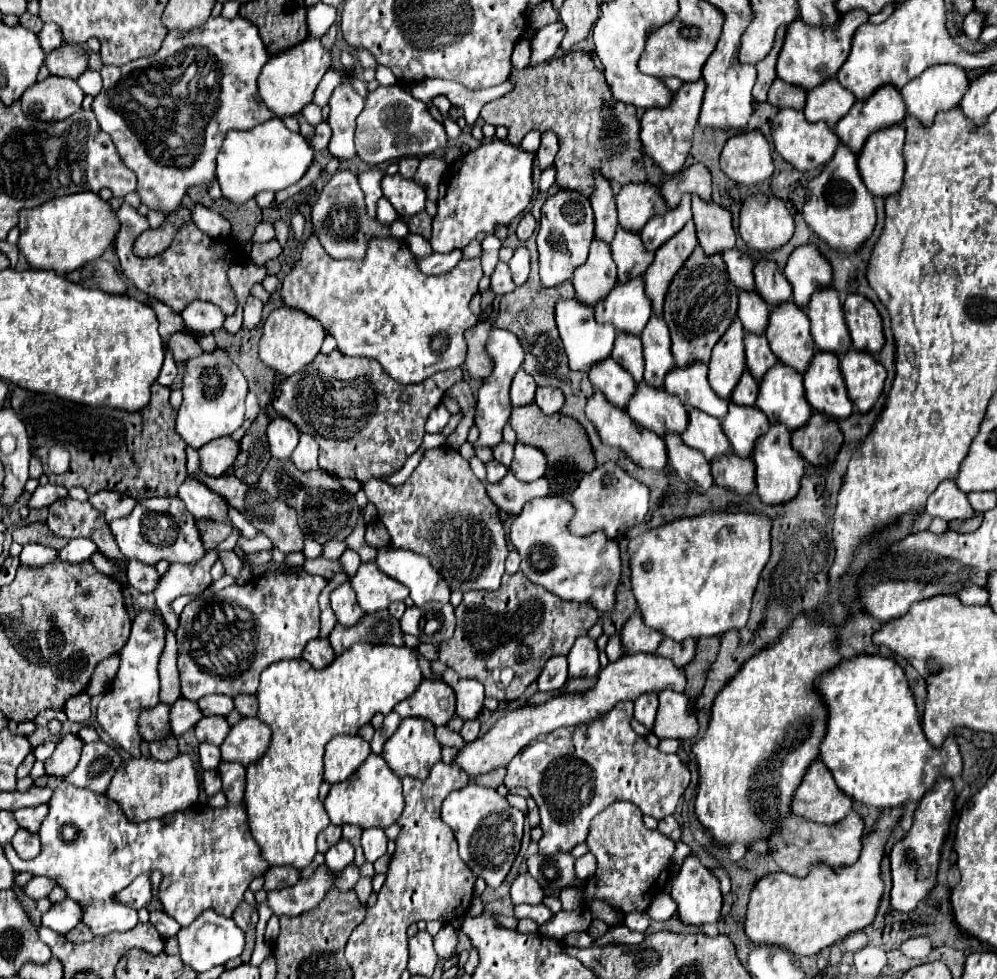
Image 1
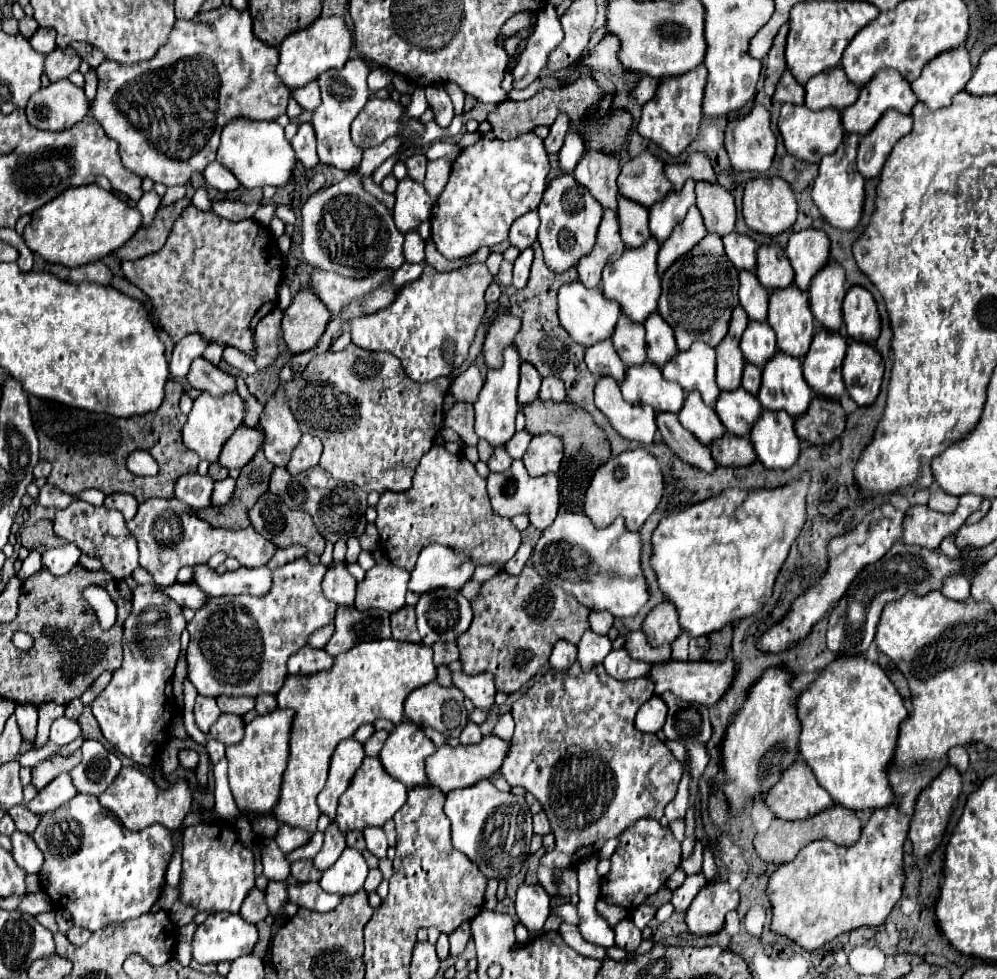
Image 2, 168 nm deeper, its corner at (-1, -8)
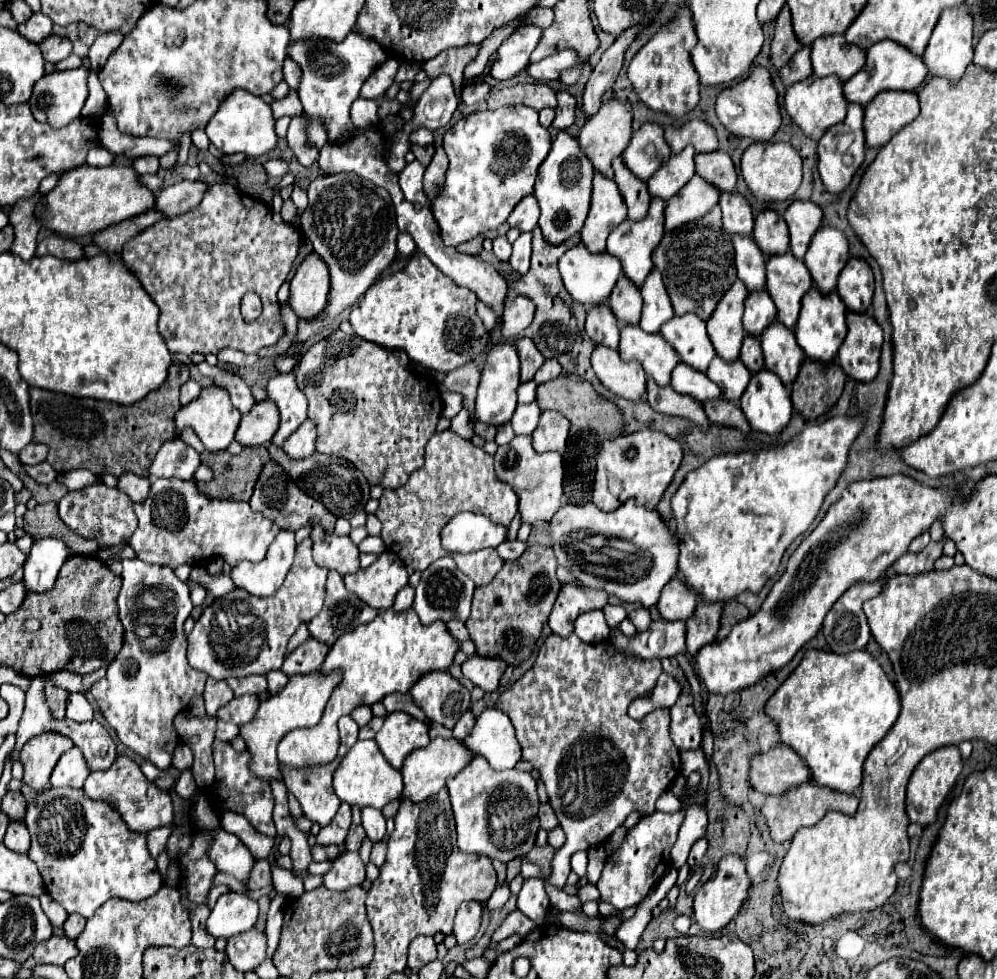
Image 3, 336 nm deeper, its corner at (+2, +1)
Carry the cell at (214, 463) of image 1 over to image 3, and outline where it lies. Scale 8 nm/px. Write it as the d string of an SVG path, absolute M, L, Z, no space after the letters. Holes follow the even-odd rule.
M265 399L265 401L255 403L253 409L243 415L235 437L245 447L267 445L273 439L273 433L277 431L277 425L279 425L277 407L273 405L273 401Z

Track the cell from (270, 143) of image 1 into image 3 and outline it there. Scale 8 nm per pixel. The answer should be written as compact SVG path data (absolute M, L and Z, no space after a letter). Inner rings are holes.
M233 89L233 93L229 93L225 101L221 101L221 109L217 109L217 113L209 119L205 133L221 151L243 153L251 159L269 153L277 143L275 119L269 103L265 103L261 97L253 97L253 93L245 93L245 89Z

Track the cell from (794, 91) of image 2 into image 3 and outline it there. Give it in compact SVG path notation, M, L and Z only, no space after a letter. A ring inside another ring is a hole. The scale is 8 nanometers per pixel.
M801 47L789 59L789 63L779 71L781 81L783 81L785 87L789 87L789 85L793 85L797 81L803 81L803 79L807 79L813 73L813 67L811 67L811 61L809 61L809 53L811 53L809 47Z

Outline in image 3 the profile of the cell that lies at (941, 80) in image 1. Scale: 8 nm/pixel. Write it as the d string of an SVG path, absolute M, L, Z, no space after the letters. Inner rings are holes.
M963 1L961 5L955 5L953 9L943 9L943 13L933 29L933 35L929 39L929 45L923 53L923 61L929 67L929 75L947 77L953 83L957 83L973 59L973 41L971 39L973 39L973 17L971 17L967 3Z

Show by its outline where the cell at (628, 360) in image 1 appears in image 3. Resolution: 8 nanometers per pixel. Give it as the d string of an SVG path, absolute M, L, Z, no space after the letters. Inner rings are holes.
M621 275L621 281L617 281L613 293L609 295L609 305L619 321L633 325L639 323L643 297L637 285L629 285L629 281L625 281L625 275Z

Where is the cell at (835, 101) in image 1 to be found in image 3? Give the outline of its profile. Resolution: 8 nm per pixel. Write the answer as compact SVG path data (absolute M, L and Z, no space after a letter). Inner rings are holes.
M823 37L813 41L811 61L813 75L827 77L837 75L841 81L853 77L865 65L867 51L857 49L857 45L849 45L845 37Z

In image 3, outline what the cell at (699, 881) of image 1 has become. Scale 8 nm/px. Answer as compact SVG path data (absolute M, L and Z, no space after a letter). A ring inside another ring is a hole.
M735 853L723 855L719 865L717 865L715 875L707 883L703 883L701 889L695 895L693 911L695 911L695 921L699 923L699 927L703 931L711 931L711 933L723 929L745 907L745 901L747 901L747 895L749 895L749 887L751 887L751 879L747 875L743 857L739 857Z

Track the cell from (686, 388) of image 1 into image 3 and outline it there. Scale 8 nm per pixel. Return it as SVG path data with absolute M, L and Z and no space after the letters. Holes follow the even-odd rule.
M693 313L675 315L665 325L661 325L663 337L681 355L681 361L693 369L705 371L715 355L715 349L707 337L705 321Z

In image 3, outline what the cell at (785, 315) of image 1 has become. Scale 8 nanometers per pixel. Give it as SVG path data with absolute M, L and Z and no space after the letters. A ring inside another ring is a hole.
M791 253L767 259L767 291L777 305L777 319L785 327L797 323L803 295L813 287L805 261L797 261Z

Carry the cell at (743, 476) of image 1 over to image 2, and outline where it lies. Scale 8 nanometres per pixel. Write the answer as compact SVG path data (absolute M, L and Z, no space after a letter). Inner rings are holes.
M726 432L712 444L712 458L722 466L750 466L756 462L756 452L748 438L738 438Z

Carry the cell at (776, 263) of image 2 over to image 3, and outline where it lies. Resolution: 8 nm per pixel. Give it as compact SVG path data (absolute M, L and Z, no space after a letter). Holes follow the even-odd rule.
M765 209L755 217L753 239L767 257L789 251L789 231L785 219L773 209Z

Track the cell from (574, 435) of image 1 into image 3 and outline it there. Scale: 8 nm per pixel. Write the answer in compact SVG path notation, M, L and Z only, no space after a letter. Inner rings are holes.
M561 375L555 377L555 381L547 381L537 387L537 403L541 411L557 409L571 421L571 433L567 441L565 455L597 455L601 449L601 443L605 439L613 439L619 433L623 433L625 419L619 411L619 407L607 399L603 399L593 385L587 381L575 377L575 375Z

